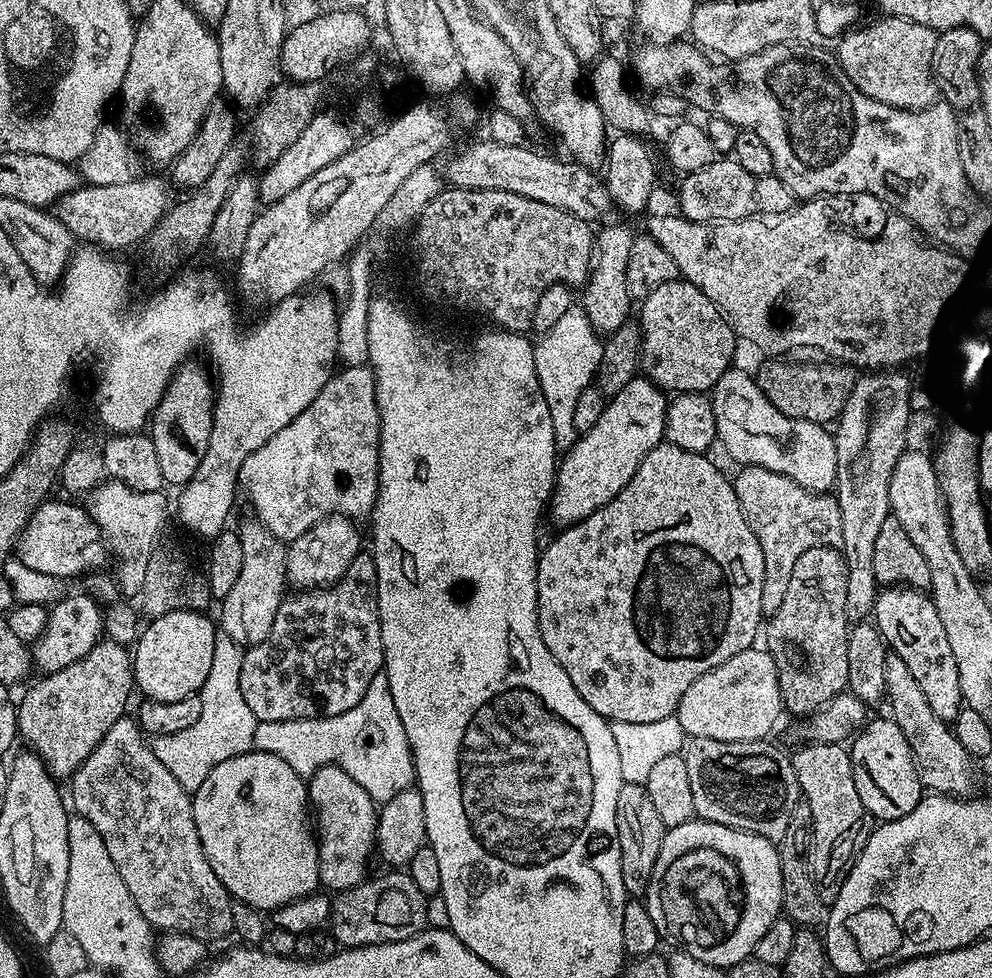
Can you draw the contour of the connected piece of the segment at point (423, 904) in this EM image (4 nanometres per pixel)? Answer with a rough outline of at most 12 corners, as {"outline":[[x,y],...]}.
{"outline":[[388,870],[332,896],[337,945],[423,932],[429,897]]}

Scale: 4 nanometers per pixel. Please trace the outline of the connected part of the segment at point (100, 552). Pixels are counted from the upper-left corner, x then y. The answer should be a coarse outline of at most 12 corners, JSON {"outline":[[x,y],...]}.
{"outline":[[49,498],[15,559],[65,578],[105,567],[110,549],[87,507]]}

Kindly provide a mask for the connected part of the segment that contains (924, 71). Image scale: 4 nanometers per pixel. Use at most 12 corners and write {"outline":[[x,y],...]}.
{"outline":[[885,15],[839,37],[857,92],[895,108],[934,100],[937,29]]}

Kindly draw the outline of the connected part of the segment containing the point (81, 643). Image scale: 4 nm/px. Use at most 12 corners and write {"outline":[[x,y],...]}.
{"outline":[[61,595],[30,645],[37,673],[57,672],[105,635],[93,596]]}

